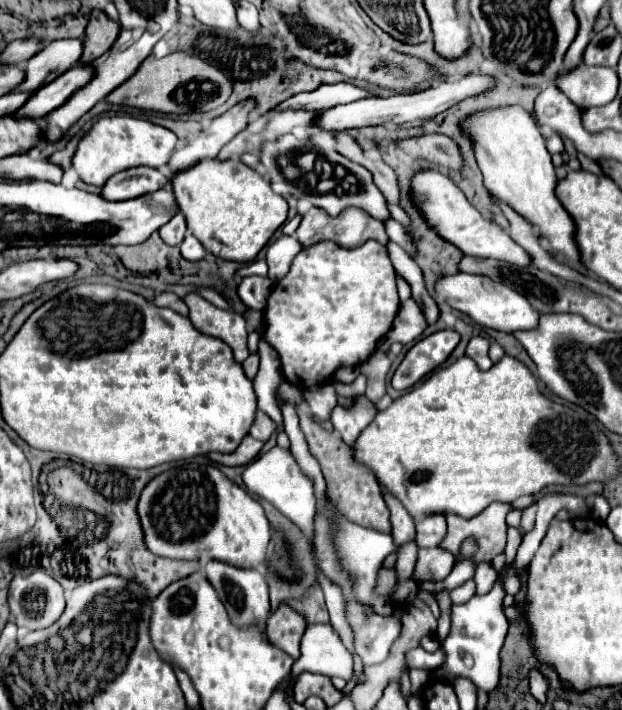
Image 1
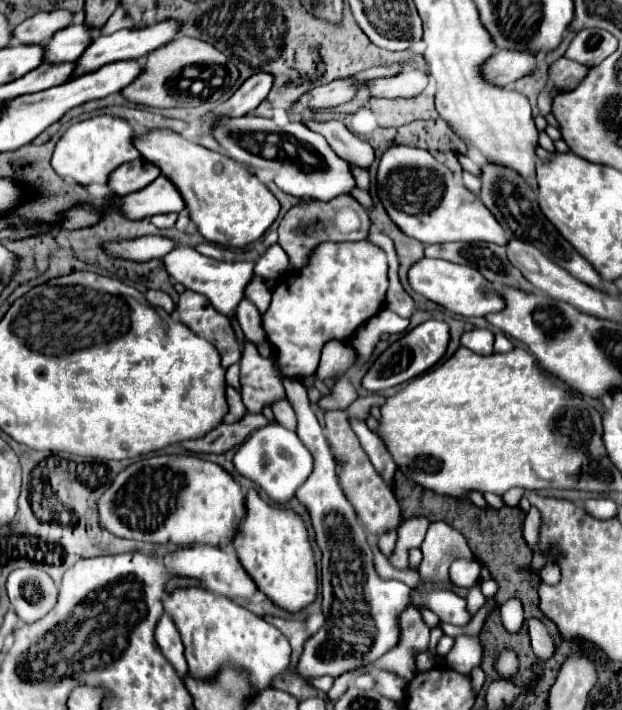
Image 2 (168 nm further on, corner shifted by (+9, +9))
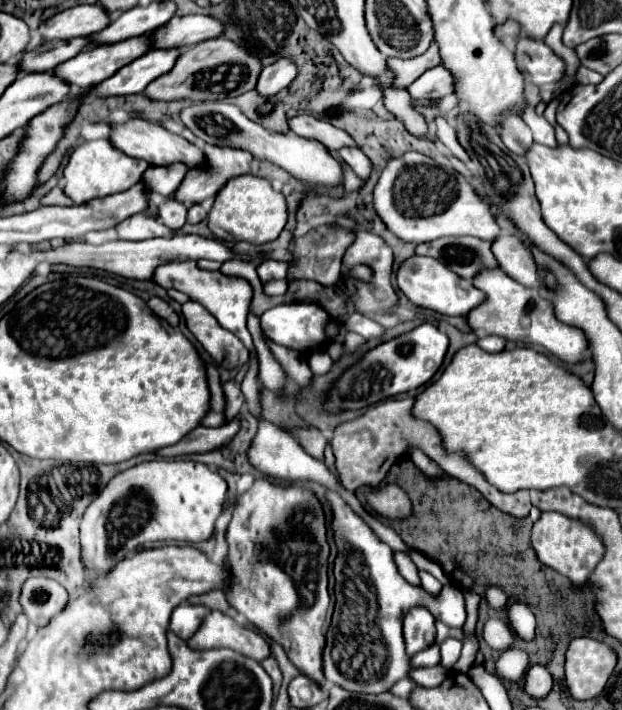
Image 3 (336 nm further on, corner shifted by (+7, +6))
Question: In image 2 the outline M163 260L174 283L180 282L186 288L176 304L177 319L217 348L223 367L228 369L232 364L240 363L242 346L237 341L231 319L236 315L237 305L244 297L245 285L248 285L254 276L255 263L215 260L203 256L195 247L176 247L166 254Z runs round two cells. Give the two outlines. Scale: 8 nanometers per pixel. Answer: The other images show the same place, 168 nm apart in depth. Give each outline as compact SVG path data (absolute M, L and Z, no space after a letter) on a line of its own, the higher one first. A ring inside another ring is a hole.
M176 247L163 258L165 267L174 283L180 282L186 289L204 294L215 310L232 319L236 315L237 305L244 297L245 285L254 276L254 262L225 262L215 260L197 252L195 247Z
M186 289L178 301L175 309L177 319L217 348L223 367L228 369L232 364L240 363L242 346L237 341L231 319L215 310L204 294L194 290Z

